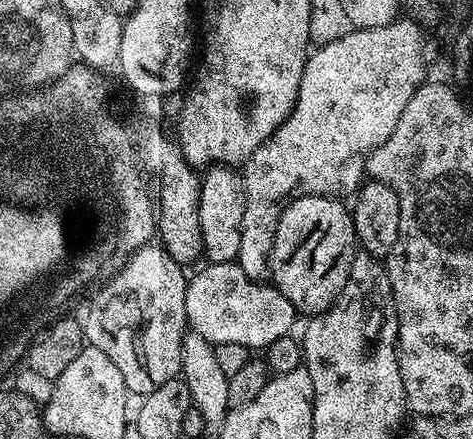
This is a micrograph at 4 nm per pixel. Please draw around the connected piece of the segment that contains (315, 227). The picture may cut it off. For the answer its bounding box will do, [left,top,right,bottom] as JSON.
[271,194,357,315]

